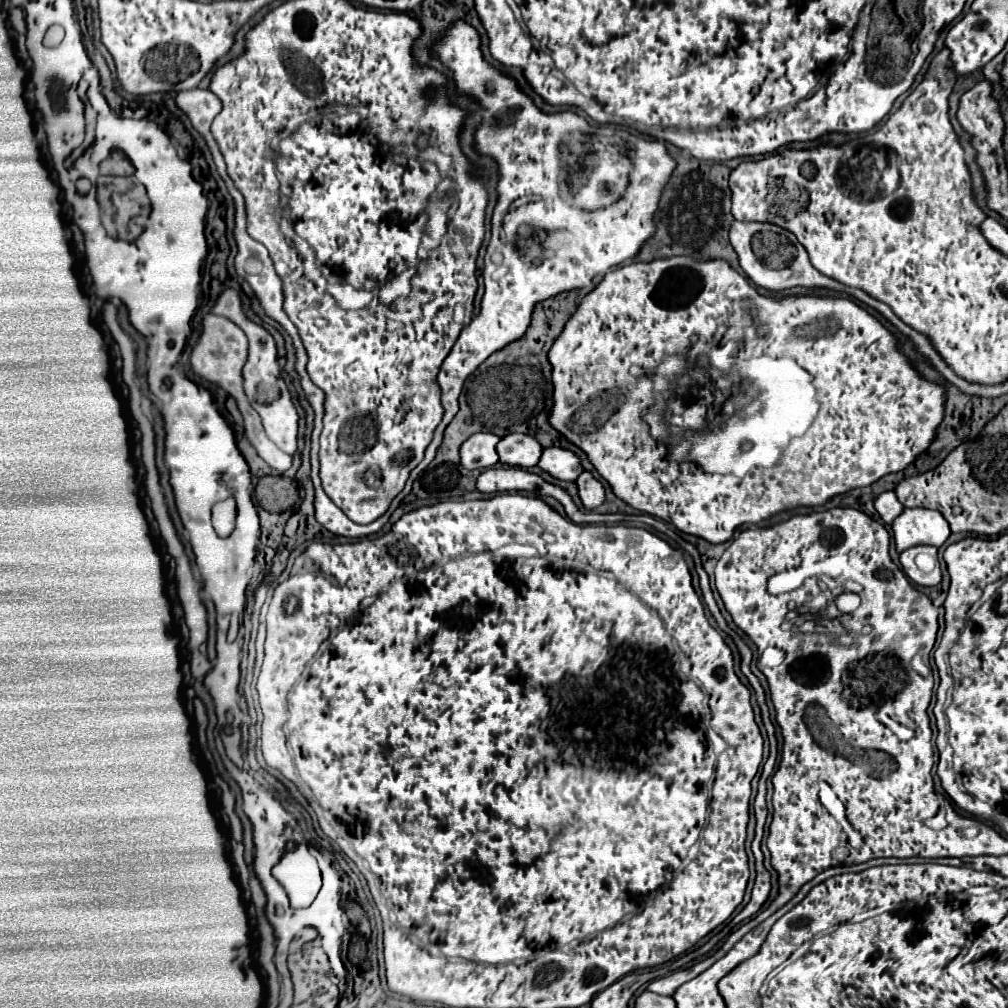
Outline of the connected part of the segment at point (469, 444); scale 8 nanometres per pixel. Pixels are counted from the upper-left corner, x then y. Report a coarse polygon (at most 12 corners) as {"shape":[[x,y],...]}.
{"shape":[[471,435],[459,449],[465,469],[497,465],[499,437]]}

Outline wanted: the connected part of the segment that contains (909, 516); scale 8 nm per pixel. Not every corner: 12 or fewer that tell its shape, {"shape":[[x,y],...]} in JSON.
{"shape":[[905,509],[891,529],[899,553],[951,535],[933,509]]}

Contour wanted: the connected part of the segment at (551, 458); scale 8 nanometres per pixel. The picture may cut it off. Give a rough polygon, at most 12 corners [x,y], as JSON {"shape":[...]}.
{"shape":[[561,447],[543,449],[537,465],[551,477],[575,481],[579,457]]}

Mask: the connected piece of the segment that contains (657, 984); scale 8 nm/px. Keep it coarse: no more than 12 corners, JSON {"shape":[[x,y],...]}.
{"shape":[[717,959],[699,961],[667,977],[655,979],[647,991],[671,995],[679,985],[702,973]]}

